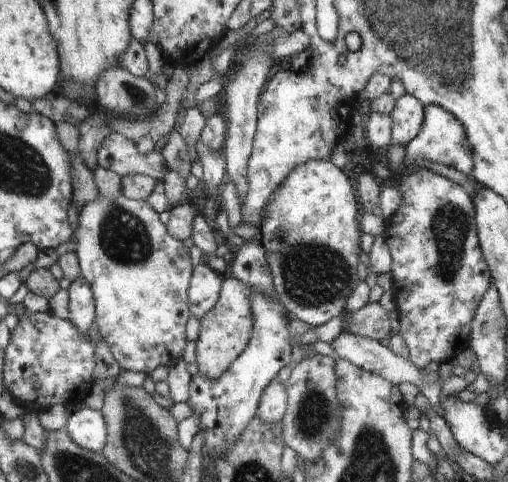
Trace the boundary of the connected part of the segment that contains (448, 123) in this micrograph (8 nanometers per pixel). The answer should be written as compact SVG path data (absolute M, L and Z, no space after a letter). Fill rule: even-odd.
M439 105L424 106L424 119L420 133L407 143L406 157L403 165L415 167L416 159L428 159L434 163L442 163L448 167L454 167L470 177L473 168L471 145L468 141L463 125L448 110Z

